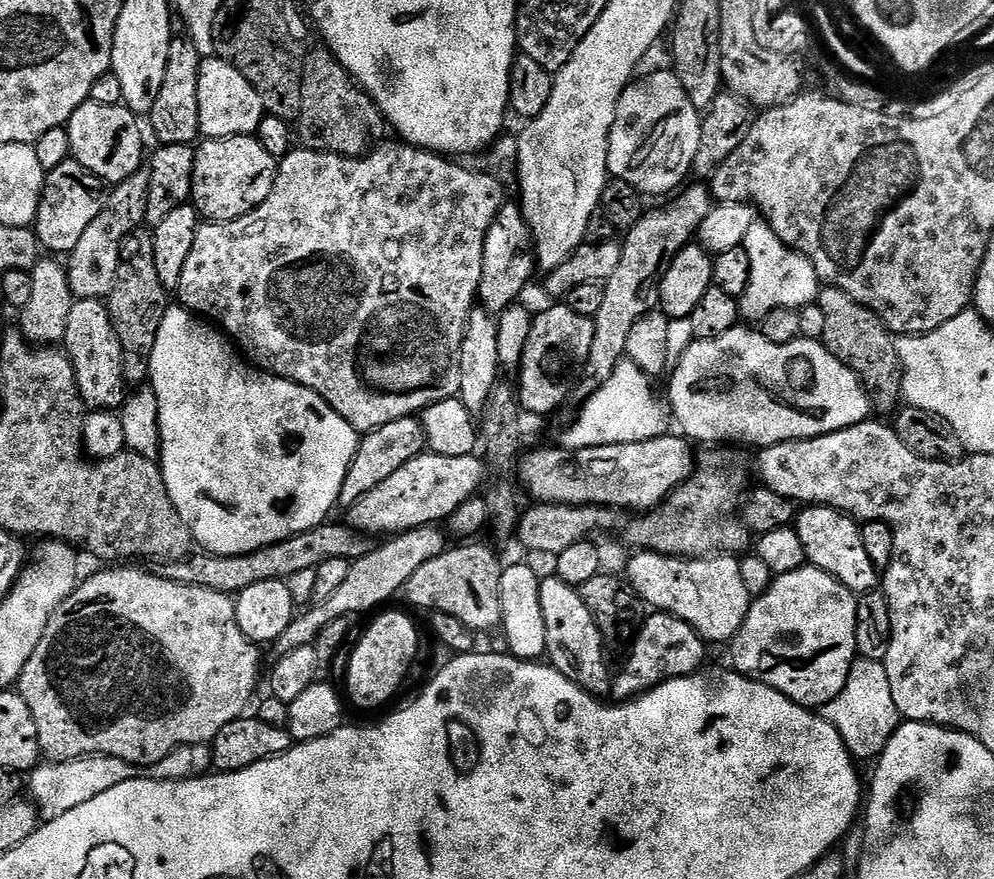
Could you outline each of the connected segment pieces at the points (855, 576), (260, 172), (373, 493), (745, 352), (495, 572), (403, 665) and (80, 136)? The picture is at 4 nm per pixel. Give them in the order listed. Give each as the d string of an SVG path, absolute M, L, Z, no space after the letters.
M808 506L803 509L804 513L797 515L794 520L794 527L798 538L804 547L804 554L807 563L814 568L820 568L826 574L833 576L842 586L849 588L851 592L857 594L867 594L881 583L882 576L872 559L866 554L866 546L862 539L861 529L853 517L837 512L835 508L825 508L823 506Z
M255 135L231 136L221 140L205 139L203 143L201 148L195 149L190 200L205 221L237 220L266 202L272 184L276 181L278 164L260 145Z
M435 454L415 456L410 462L406 462L406 466L402 466L402 470L390 474L390 478L382 482L382 486L370 490L370 494L347 509L347 527L377 538L380 535L383 537L385 534L399 534L415 528L439 525L481 491L479 488L484 480L484 472L486 473L485 461L476 454L458 458Z
M737 326L729 330L726 334L722 334L718 338L710 338L709 340L693 339L692 345L685 350L680 356L680 361L676 364L676 369L672 372L672 387L669 388L668 394L672 398L670 400L670 412L674 417L676 424L681 433L689 441L704 444L700 446L732 446L728 444L749 444L755 450L763 450L781 444L782 442L790 442L791 440L813 440L815 436L825 436L831 432L837 432L843 428L849 428L855 424L863 424L869 419L870 413L870 397L860 379L856 375L855 370L847 368L845 364L838 358L834 358L834 354L830 354L827 348L819 339L807 340L801 338L792 340L788 344L774 344L760 336L757 331L743 326Z
M468 542L465 548L449 547L426 566L414 570L414 578L404 583L402 596L416 608L430 608L433 613L452 615L473 633L488 632L501 623L500 574L502 564L488 548Z
M381 611L379 615L380 617L377 618L376 621L373 622L372 625L369 626L368 629L364 632L364 637L361 638L360 641L356 644L356 649L352 652L352 657L348 660L348 696L347 699L350 701L352 699L352 704L356 708L380 708L383 706L384 703L387 702L388 699L391 698L392 695L395 694L396 691L399 690L400 687L404 684L404 679L408 676L408 671L412 668L412 659L416 656L416 651L420 648L420 632L416 629L416 624L414 621L411 620L410 617L407 616L404 612L384 612Z
M85 102L82 106L78 106L78 110L74 110L74 114L69 118L68 123L66 125L66 139L67 139L67 151L70 153L71 159L74 158L78 163L81 164L82 167L85 168L86 171L89 172L92 176L97 176L100 180L105 180L108 184L120 184L123 180L128 180L132 175L135 174L136 171L140 168L140 163L145 163L146 160L146 152L144 156L144 136L140 133L140 124L135 120L134 117L128 116L132 115L129 112L129 109L124 106L113 106L110 104L98 104L95 102Z

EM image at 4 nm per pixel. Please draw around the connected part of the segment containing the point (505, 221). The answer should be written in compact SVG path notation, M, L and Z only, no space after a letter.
M519 211L497 216L484 239L484 257L482 258L482 276L480 278L479 303L489 308L492 314L499 314L505 308L517 303L520 291L533 279L534 260L530 255L530 236L522 230L522 216Z

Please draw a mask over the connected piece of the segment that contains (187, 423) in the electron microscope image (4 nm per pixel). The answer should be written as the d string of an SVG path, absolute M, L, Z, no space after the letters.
M172 306L167 309L164 319L155 329L155 336L156 341L152 344L152 357L150 355L147 357L146 368L150 373L150 384L152 380L150 391L157 400L157 422L160 428L158 471L164 475L164 488L168 492L174 510L184 524L187 535L191 539L193 536L204 547L201 549L205 553L213 556L241 556L247 552L277 544L286 538L297 536L325 523L331 517L328 515L331 514L332 507L337 507L340 498L350 453L358 440L356 429L349 426L334 409L321 402L315 392L309 392L307 388L301 388L299 384L294 384L291 380L276 378L255 380L252 376L244 380L245 361L234 351L229 337L223 331L213 327L211 323L197 318L183 306Z

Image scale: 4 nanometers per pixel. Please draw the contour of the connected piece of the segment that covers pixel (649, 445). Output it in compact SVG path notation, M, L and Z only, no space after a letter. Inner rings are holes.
M665 434L654 438L653 440L639 440L638 442L630 442L626 445L608 445L600 446L598 448L588 448L582 449L580 451L573 451L569 454L564 448L560 446L555 446L555 448L540 448L537 452L532 452L523 457L518 464L518 473L520 472L520 484L533 496L533 501L543 504L556 504L556 505L571 505L571 506L595 506L594 504L601 504L604 508L640 508L636 510L651 510L656 507L656 505L661 504L671 492L676 489L680 484L683 484L689 476L692 475L694 471L694 452L692 452L688 447L690 447L689 441L685 439L683 435L675 434Z

